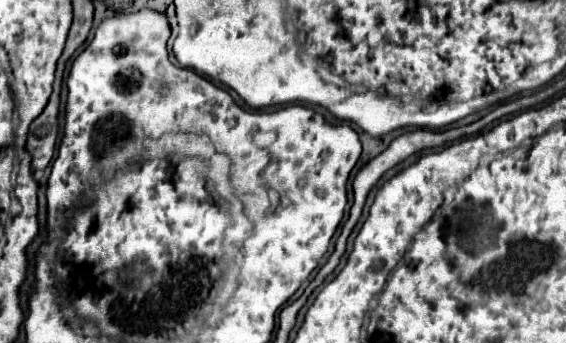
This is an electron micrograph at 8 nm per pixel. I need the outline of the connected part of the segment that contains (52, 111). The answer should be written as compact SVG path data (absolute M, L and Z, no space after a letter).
M60 78L56 82L56 88L50 96L48 106L34 120L34 124L30 124L26 148L32 154L34 170L44 170L52 160L54 144L58 138L58 112L60 112Z

